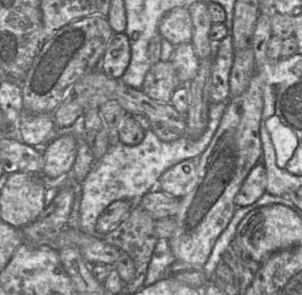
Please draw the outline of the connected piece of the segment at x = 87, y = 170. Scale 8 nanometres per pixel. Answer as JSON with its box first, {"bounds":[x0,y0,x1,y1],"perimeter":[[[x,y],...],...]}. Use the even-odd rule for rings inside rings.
{"bounds":[54,102,227,235],"perimeter":[[[227,102],[210,103],[208,108],[208,124],[198,139],[187,135],[174,141],[162,141],[151,130],[145,131],[142,142],[138,145],[125,145],[118,142],[110,145],[101,160],[95,163],[91,149],[84,138],[81,123],[68,127],[57,127],[54,139],[72,134],[77,139],[77,157],[70,176],[82,183],[70,183],[74,190],[74,202],[67,226],[81,229],[88,235],[96,234],[96,222],[106,207],[119,200],[138,201],[142,196],[156,188],[160,176],[169,168],[187,159],[197,159],[211,142],[226,109]]]}

